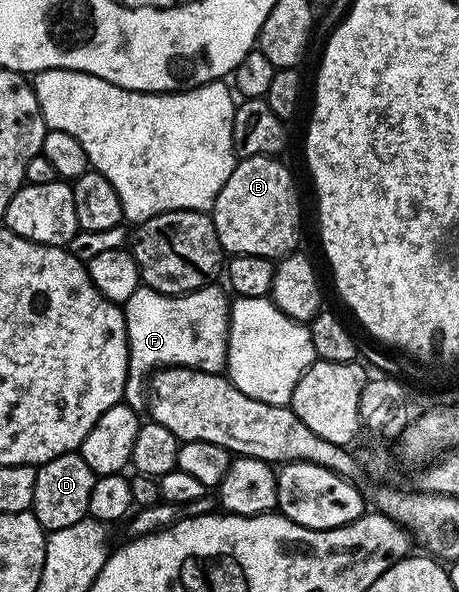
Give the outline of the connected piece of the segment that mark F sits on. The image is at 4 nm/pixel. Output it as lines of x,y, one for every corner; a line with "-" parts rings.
142,286
127,298
123,311
129,339
129,377
124,403
138,410
146,407
146,381
158,368
198,368
201,372
218,374
226,371
231,300
224,287
217,287
200,288
184,296
164,296

